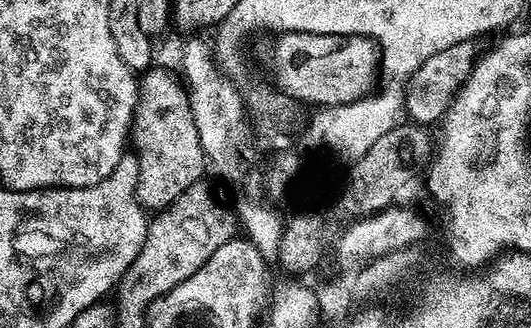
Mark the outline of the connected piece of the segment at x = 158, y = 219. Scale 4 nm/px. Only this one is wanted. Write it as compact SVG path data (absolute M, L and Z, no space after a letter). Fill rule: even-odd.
M201 179L191 184L178 199L149 220L142 249L128 269L140 265L140 289L152 289L148 293L151 301L184 282L218 247L235 236L238 223L233 210L221 205L206 182Z

